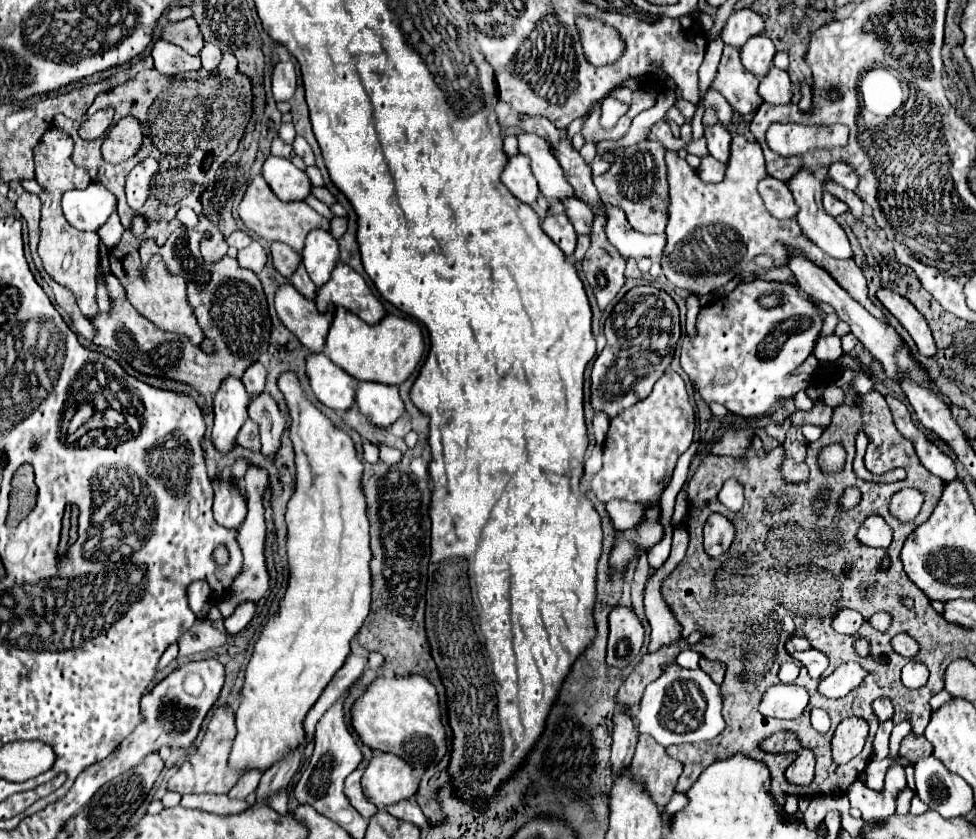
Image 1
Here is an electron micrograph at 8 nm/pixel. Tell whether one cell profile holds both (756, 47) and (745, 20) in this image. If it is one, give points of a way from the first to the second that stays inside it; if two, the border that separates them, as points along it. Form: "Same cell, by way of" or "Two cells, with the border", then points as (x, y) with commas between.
Two cells, with the border (739, 50), (741, 49), (741, 46), (745, 45), (745, 42), (748, 42), (749, 38), (756, 37), (757, 34), (764, 33)

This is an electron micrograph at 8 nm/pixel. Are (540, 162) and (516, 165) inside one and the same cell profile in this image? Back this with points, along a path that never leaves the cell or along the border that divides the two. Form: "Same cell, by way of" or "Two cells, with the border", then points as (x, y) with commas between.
Two cells, with the border (519, 153), (524, 154), (526, 157), (529, 157), (530, 167), (533, 176), (535, 176), (535, 178), (537, 179), (540, 194)

